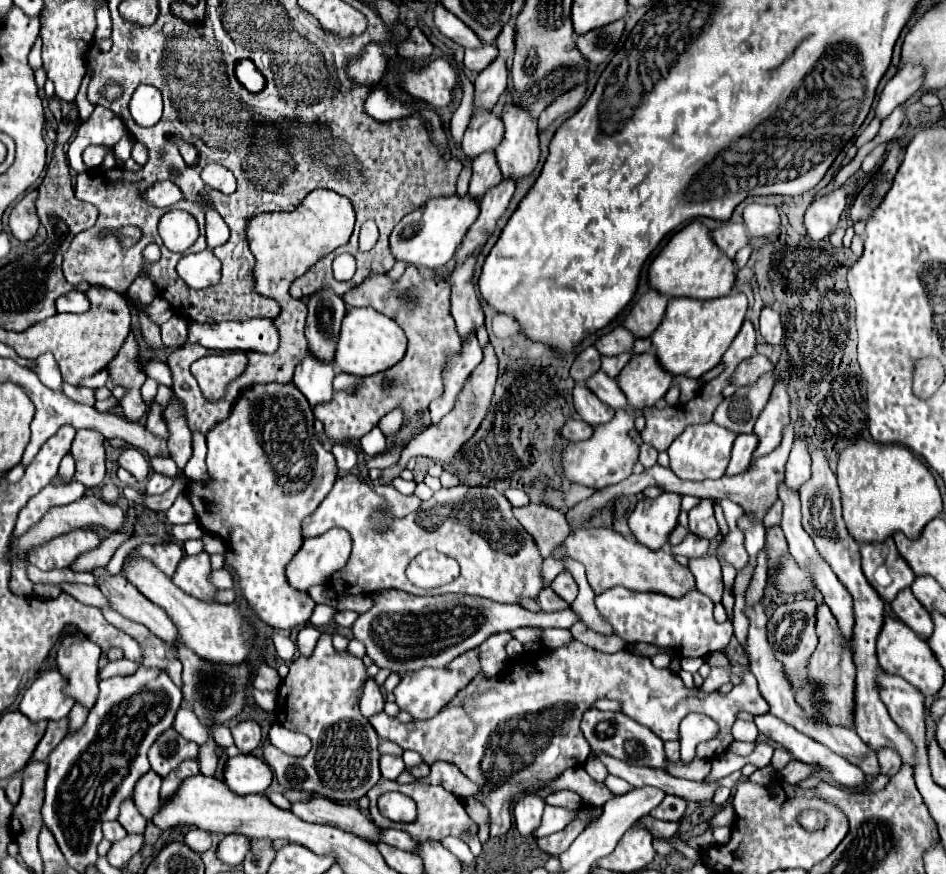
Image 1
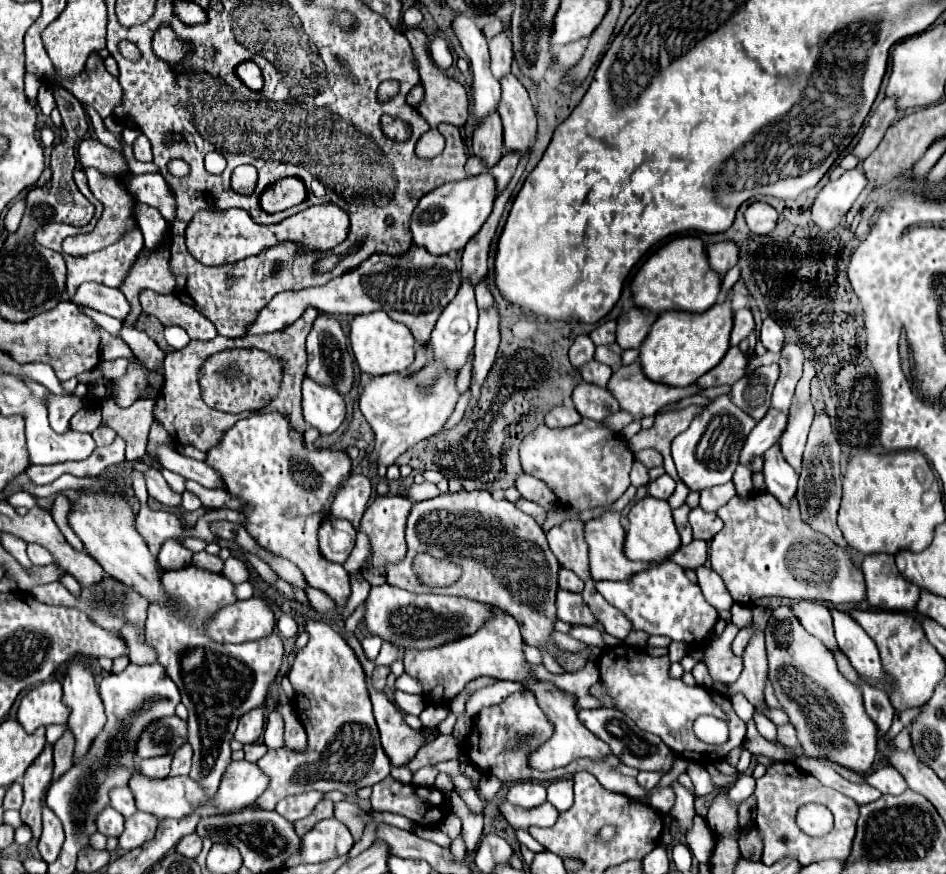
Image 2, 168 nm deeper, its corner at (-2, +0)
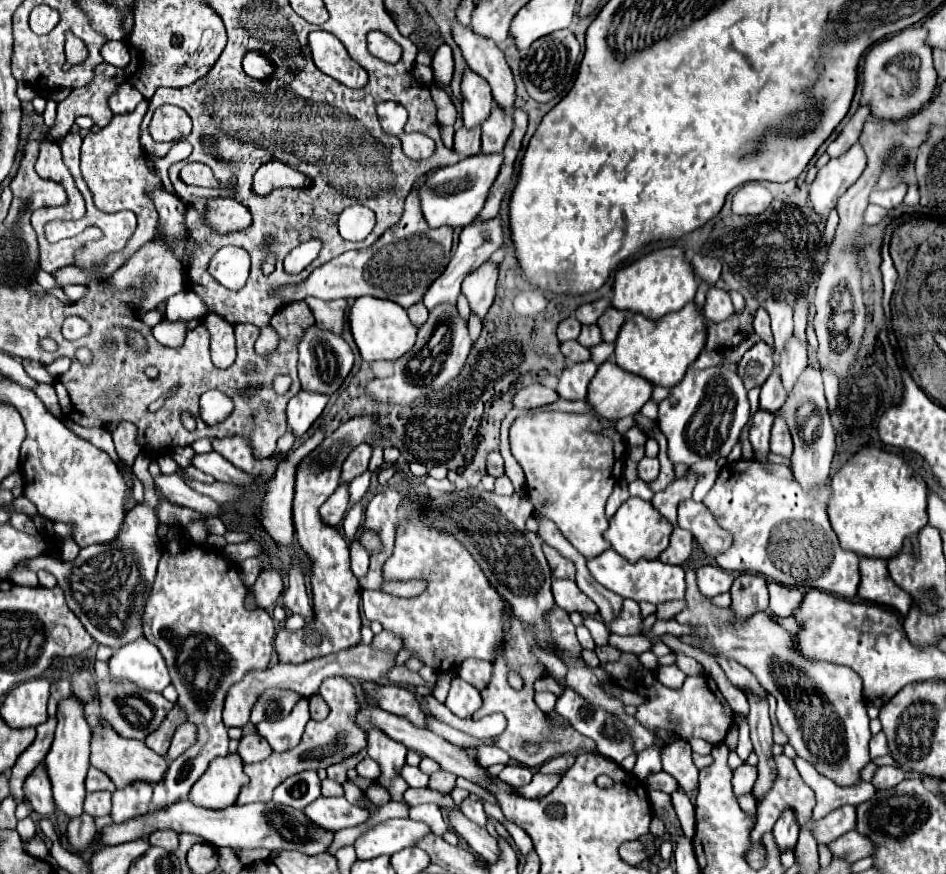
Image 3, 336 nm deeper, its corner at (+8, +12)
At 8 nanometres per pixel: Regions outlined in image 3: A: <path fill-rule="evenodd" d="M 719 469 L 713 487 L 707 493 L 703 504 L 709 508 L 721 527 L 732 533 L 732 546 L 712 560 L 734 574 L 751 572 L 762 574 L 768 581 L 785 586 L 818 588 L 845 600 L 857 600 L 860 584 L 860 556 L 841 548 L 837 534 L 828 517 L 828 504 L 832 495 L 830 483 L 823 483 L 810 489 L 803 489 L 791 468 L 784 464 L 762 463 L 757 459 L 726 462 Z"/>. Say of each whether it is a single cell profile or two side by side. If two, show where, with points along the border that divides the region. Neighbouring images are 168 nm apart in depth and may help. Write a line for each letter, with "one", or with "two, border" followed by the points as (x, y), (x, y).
A: one

